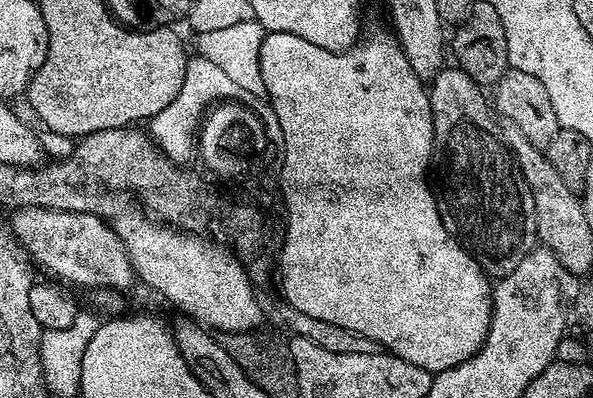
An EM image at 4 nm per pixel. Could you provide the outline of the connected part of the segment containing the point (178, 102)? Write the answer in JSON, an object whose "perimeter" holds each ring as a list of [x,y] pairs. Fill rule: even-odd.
{"perimeter":[[[199,56],[189,57],[186,64],[186,80],[179,90],[178,96],[162,108],[162,112],[155,114],[150,120],[150,137],[159,146],[161,152],[167,156],[171,162],[184,164],[198,154],[198,135],[201,123],[205,119],[206,112],[212,110],[214,106],[224,101],[224,98],[237,95],[245,97],[250,104],[255,106],[255,113],[265,124],[275,123],[274,108],[267,97],[246,92],[235,82],[224,69],[216,67],[211,60],[206,60]]]}

